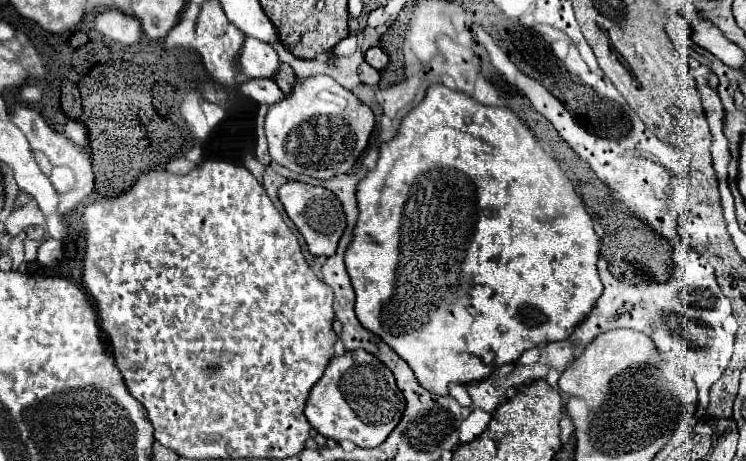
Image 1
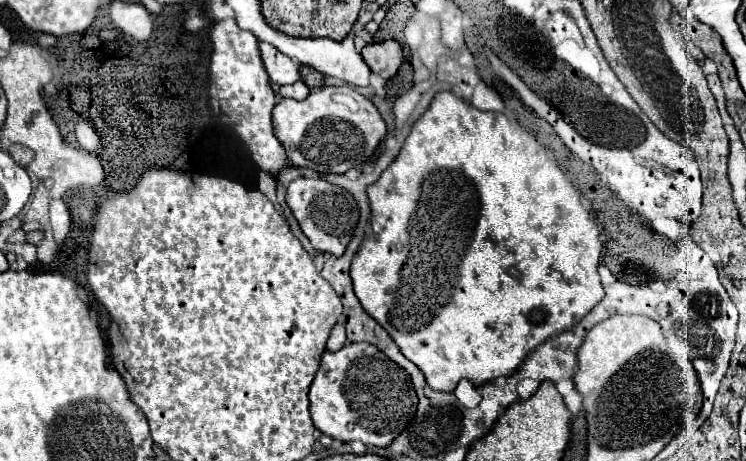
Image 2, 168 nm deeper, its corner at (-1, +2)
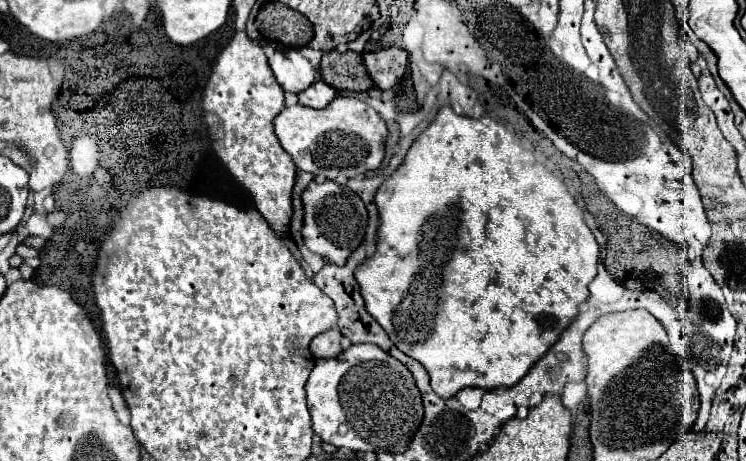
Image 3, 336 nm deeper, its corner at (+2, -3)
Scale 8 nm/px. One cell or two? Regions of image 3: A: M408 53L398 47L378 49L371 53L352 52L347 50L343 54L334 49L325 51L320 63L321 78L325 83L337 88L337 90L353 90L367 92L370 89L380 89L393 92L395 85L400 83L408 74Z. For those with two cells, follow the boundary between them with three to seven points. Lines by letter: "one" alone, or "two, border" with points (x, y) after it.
A: two, border (363, 53), (364, 66), (378, 88)

